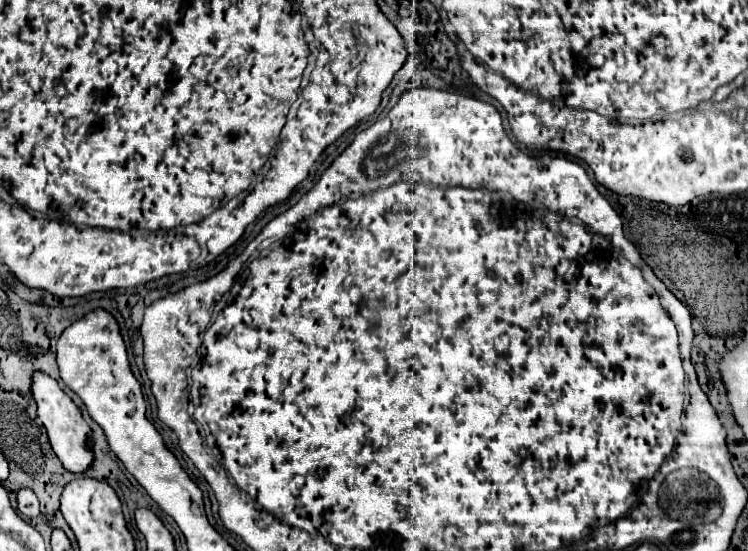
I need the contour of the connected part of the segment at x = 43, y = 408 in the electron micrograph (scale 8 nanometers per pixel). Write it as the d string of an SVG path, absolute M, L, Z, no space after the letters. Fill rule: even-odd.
M43 371L33 373L31 393L33 393L35 403L37 403L37 415L39 415L41 423L43 423L43 427L47 429L49 443L51 443L55 455L59 457L59 461L63 463L63 467L67 471L75 471L75 473L85 471L93 461L91 429L85 423L79 407L71 401L71 397L65 391L61 391L59 383L53 377L49 377L47 373L43 373Z

